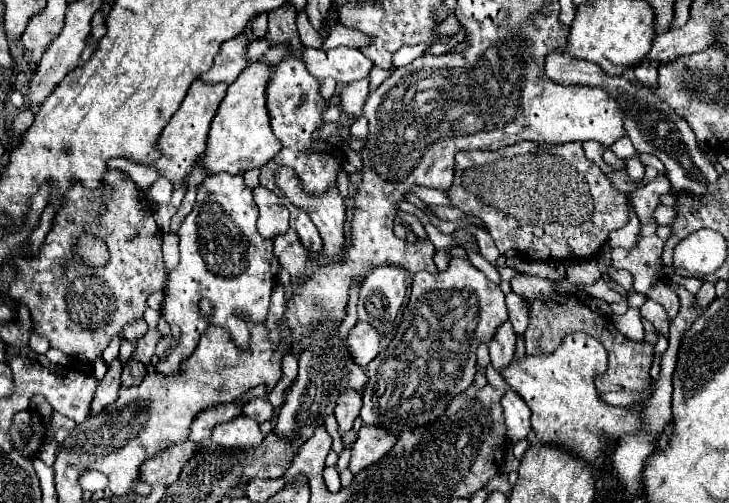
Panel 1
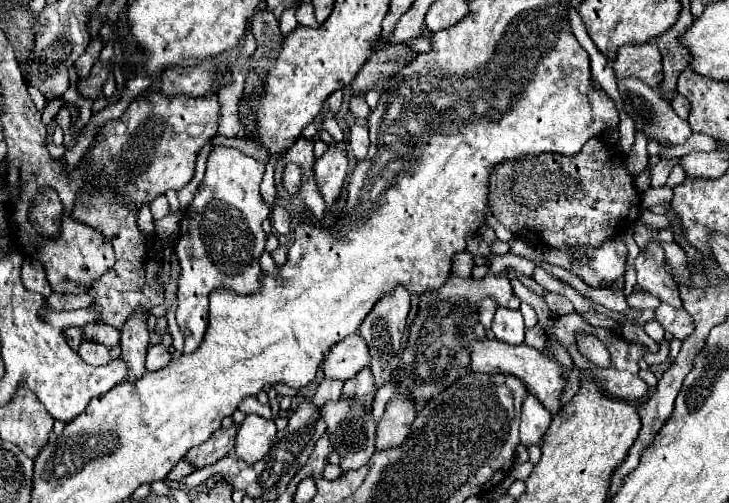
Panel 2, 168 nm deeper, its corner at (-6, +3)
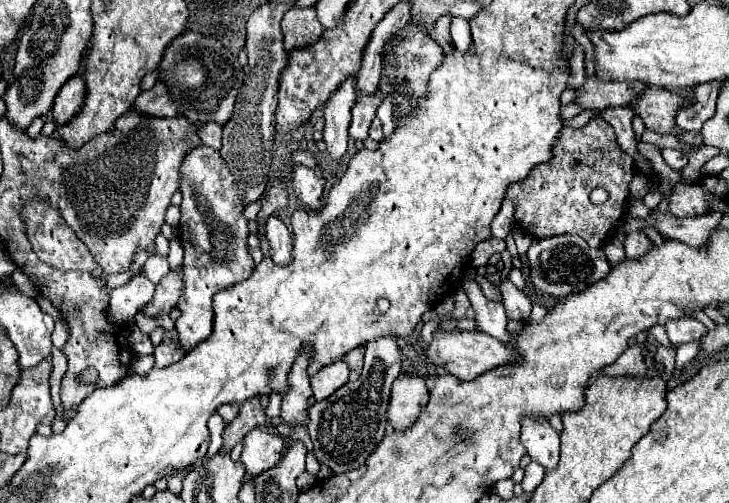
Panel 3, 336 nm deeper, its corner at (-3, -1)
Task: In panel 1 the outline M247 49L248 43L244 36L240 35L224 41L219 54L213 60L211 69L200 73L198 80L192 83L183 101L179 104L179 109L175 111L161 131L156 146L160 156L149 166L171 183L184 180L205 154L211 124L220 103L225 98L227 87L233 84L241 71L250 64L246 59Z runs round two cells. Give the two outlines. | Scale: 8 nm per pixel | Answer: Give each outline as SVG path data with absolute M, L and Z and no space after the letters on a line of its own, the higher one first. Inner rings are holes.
M244 36L234 37L221 44L219 54L213 60L211 69L200 73L198 80L204 84L233 84L243 69L250 64L247 56L248 43Z
M199 80L192 83L179 104L179 109L175 111L159 135L156 148L160 156L149 166L153 167L160 176L166 177L171 183L184 180L196 163L200 162L206 151L213 118L225 98L227 87L227 84L204 84Z

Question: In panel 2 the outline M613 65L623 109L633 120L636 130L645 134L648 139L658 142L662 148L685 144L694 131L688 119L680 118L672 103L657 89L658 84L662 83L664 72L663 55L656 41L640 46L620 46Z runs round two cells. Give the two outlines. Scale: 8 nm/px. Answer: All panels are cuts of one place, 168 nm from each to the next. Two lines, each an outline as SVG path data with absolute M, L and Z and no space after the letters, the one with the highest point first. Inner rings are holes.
M655 40L640 46L620 46L613 65L618 79L637 77L651 88L657 89L664 78L663 55Z
M637 77L620 78L617 80L617 86L623 109L633 120L636 130L645 134L648 139L658 142L662 148L685 144L687 138L693 134L694 131L688 119L680 118L672 103L666 100L658 89L651 88Z

